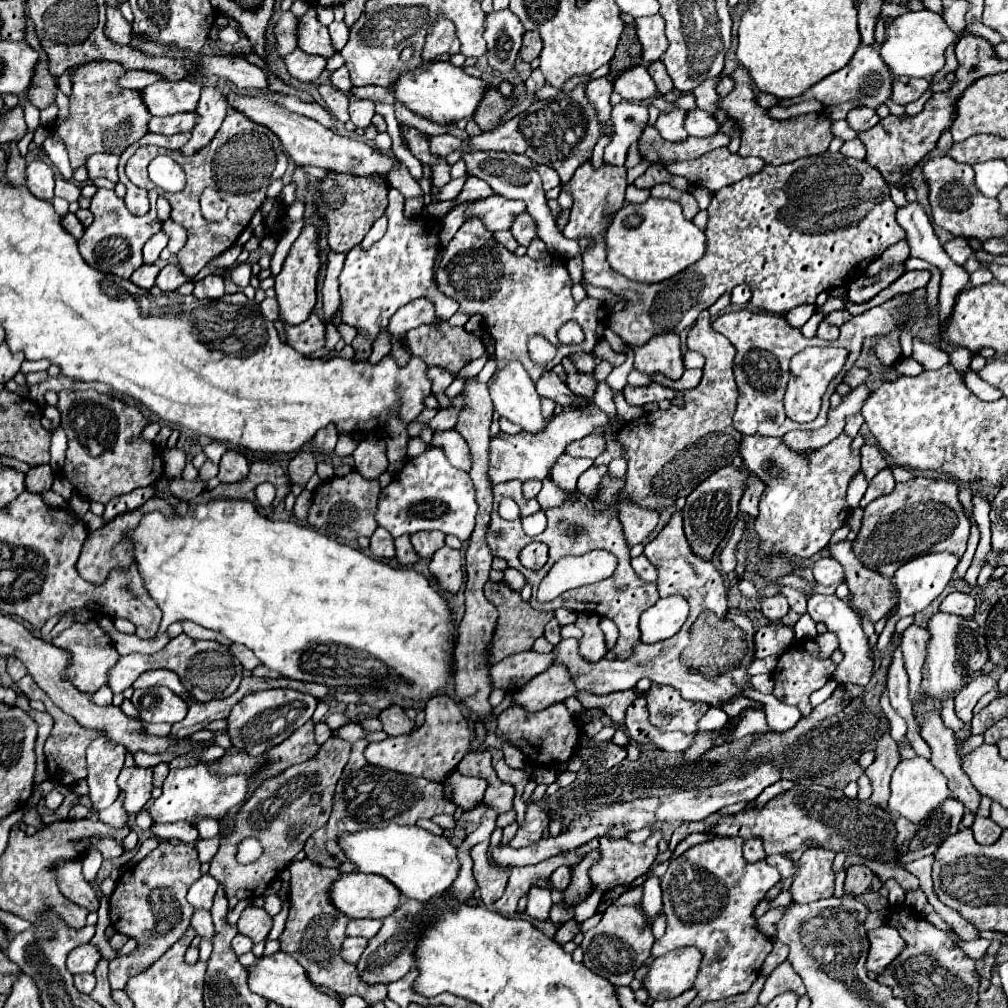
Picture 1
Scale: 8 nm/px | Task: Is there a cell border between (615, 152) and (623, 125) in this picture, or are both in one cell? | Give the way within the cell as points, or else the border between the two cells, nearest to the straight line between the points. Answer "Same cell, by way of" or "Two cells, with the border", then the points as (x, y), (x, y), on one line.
Same cell, by way of (617, 146)

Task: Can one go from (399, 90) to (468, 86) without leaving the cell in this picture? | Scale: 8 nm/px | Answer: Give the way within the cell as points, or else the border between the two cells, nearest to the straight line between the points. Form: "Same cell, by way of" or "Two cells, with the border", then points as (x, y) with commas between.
Same cell, by way of (434, 92)

